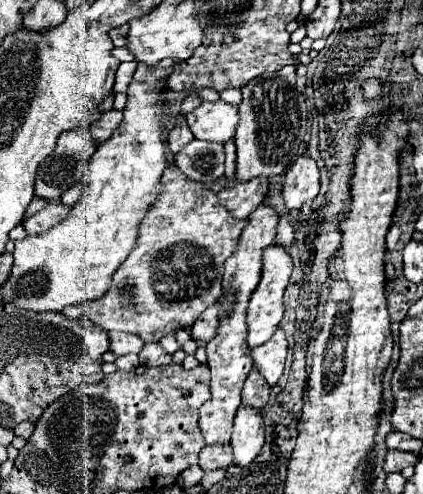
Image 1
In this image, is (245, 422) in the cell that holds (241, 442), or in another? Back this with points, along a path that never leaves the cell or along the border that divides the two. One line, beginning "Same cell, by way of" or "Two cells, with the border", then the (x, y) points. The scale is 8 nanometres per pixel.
Same cell, by way of (243, 432)

